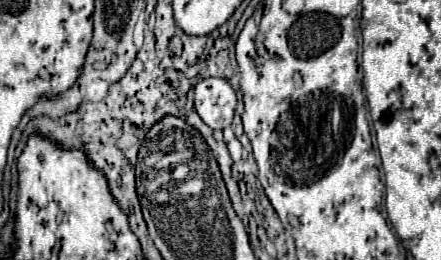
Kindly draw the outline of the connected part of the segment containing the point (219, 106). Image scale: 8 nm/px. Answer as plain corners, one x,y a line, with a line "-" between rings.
207,77
195,85
195,111
211,129
227,129
233,121
237,97
227,79

